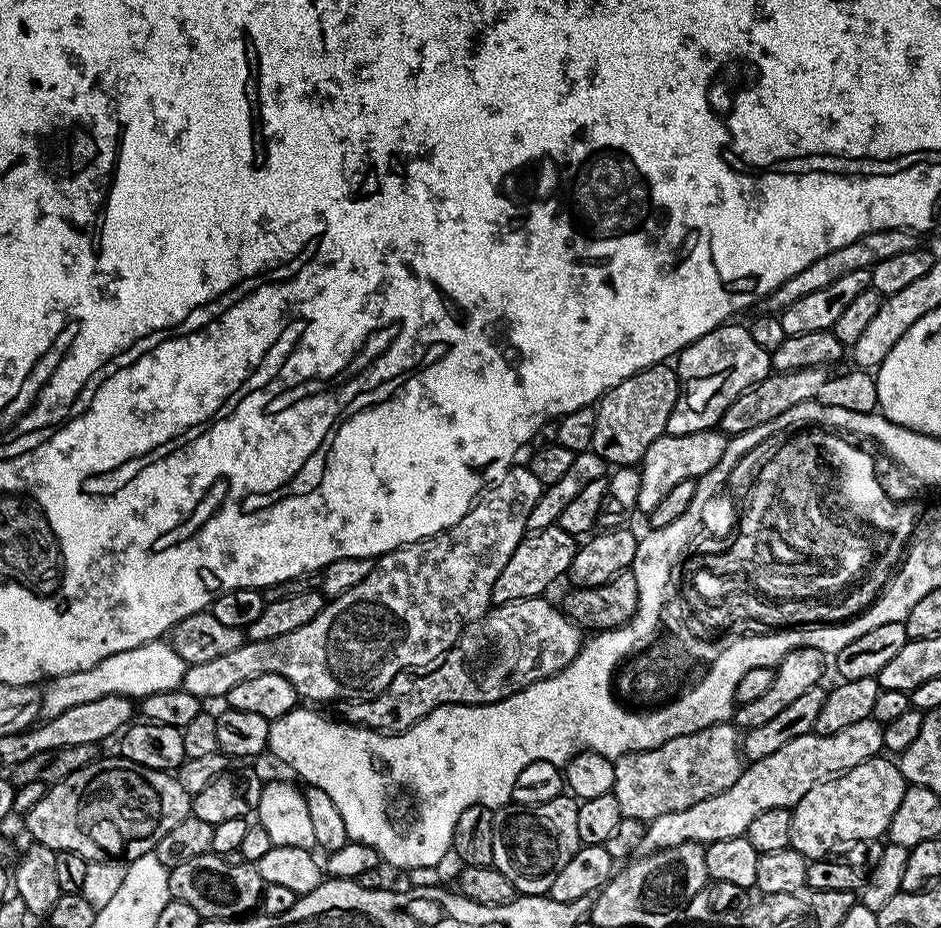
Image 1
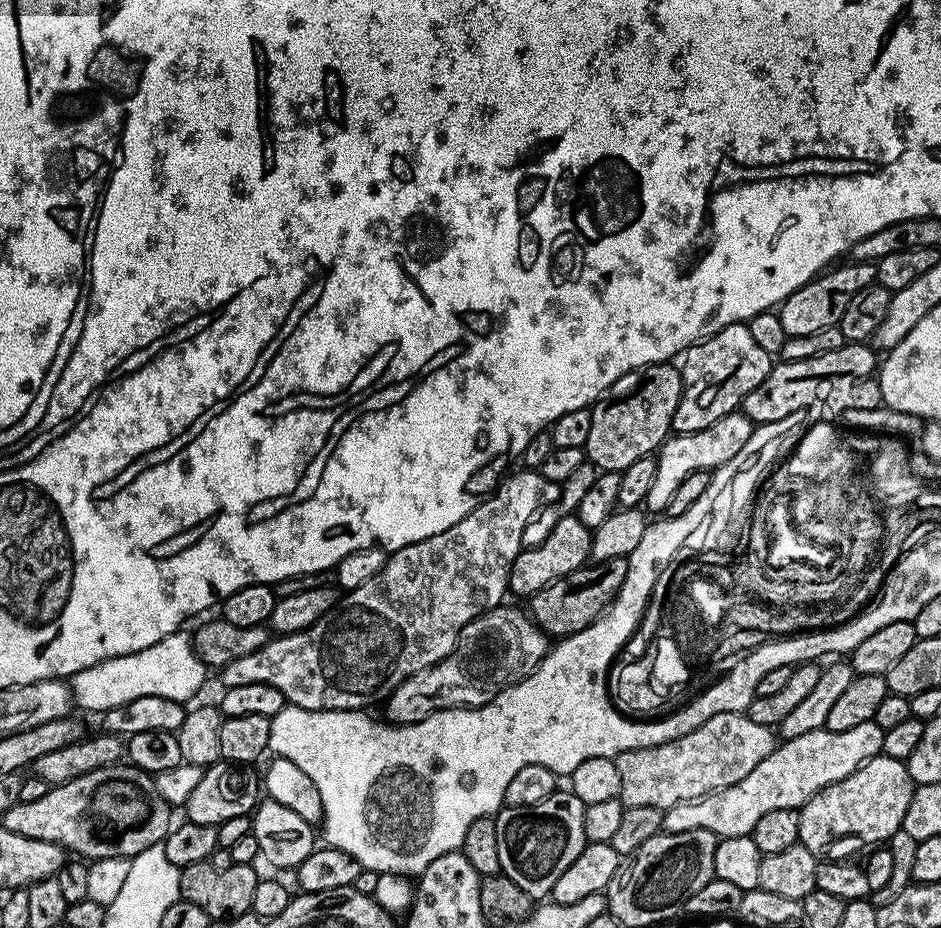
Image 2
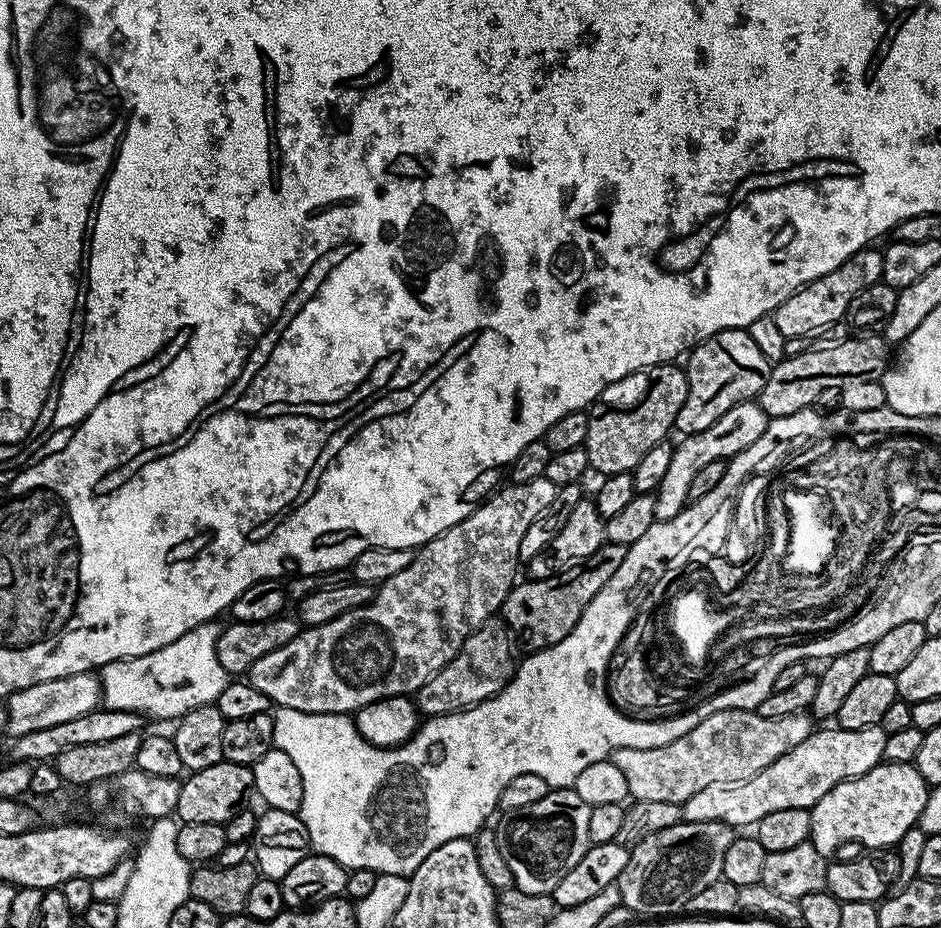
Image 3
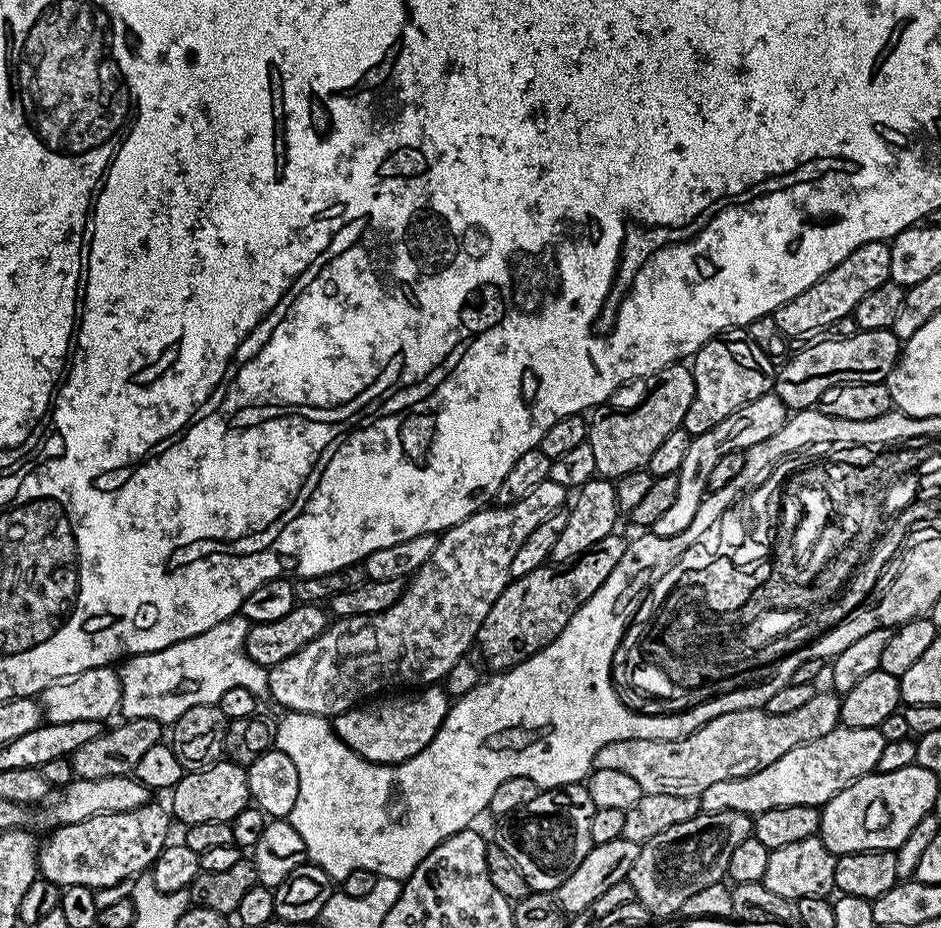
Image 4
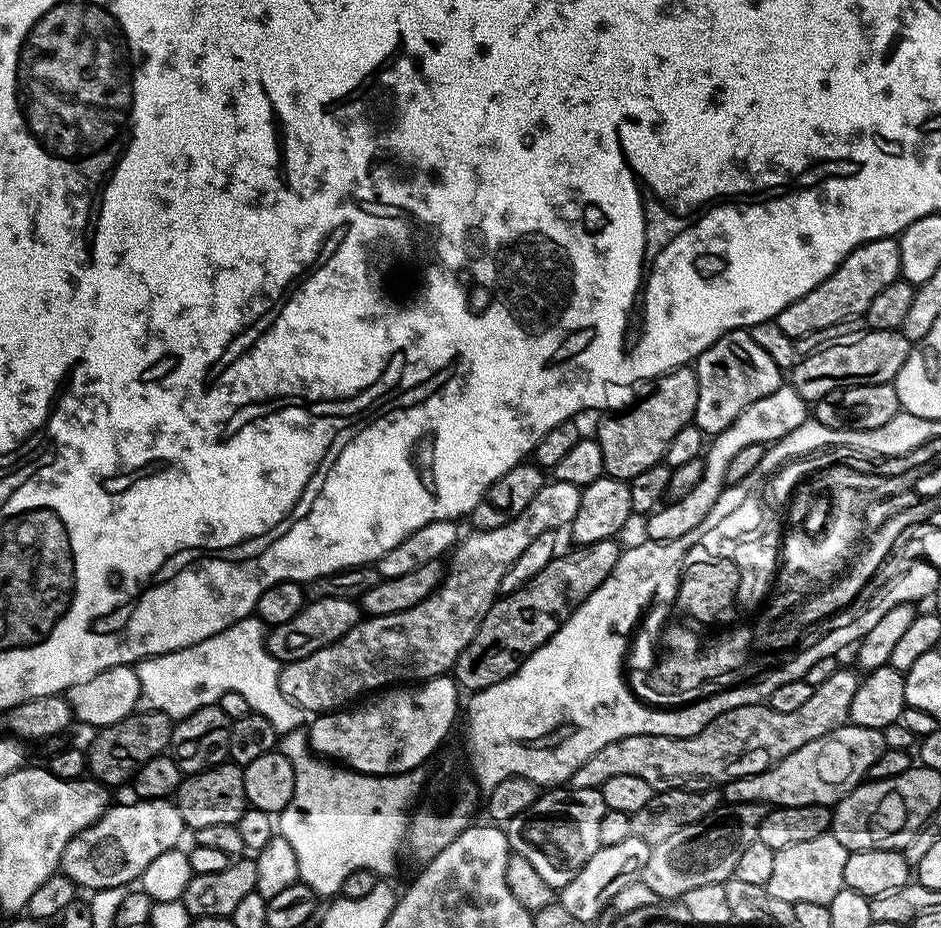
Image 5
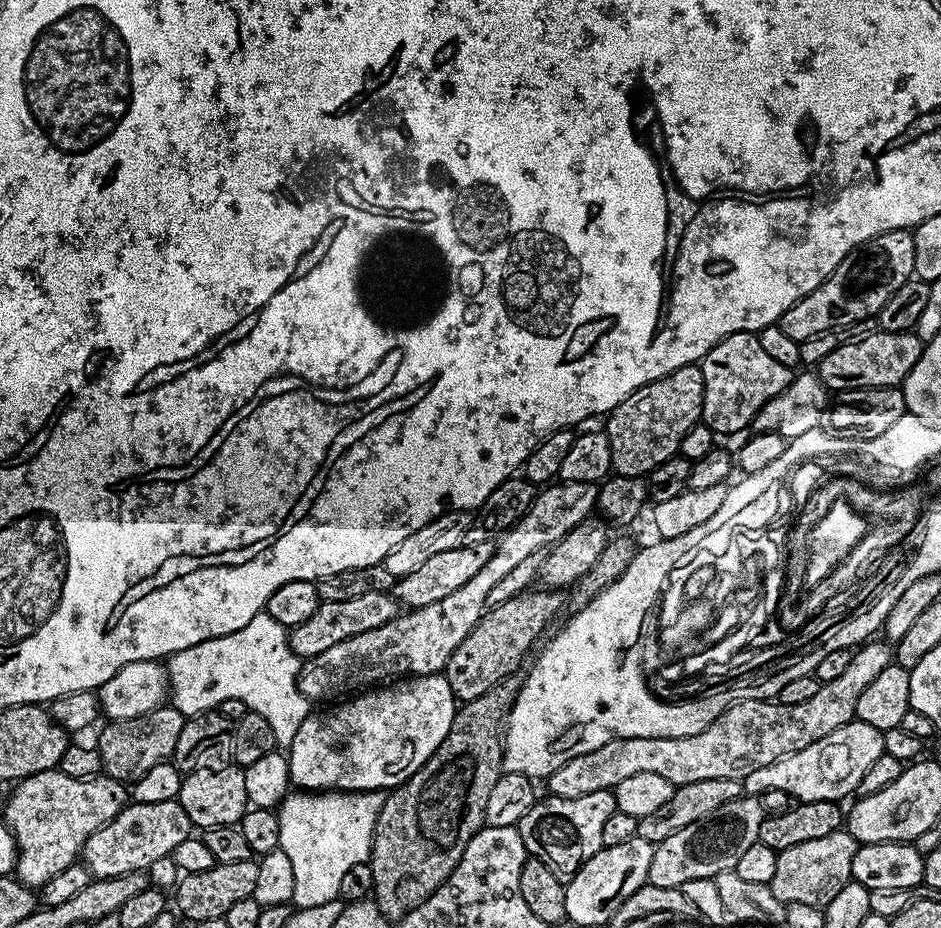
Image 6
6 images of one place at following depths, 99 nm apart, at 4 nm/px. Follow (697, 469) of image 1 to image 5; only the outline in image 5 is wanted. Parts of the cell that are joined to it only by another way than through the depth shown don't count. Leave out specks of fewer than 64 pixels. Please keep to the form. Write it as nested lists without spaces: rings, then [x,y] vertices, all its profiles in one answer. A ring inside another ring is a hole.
[[[788,382],[781,383],[780,388],[774,390],[774,394],[766,394],[762,398],[758,398],[758,402],[746,406],[746,410],[742,410],[742,414],[738,414],[738,418],[734,418],[734,422],[730,422],[730,426],[726,426],[726,430],[711,437],[702,456],[704,461],[702,478],[698,478],[694,490],[690,490],[690,494],[686,494],[686,498],[665,503],[647,517],[647,539],[663,542],[682,538],[682,534],[696,532],[707,521],[710,510],[714,510],[714,502],[721,500],[724,495],[726,469],[730,466],[731,460],[745,446],[754,446],[755,444],[772,446],[782,438],[789,436],[795,428],[802,426],[804,420],[809,419],[808,408],[810,408],[809,401],[802,399],[798,390]]]

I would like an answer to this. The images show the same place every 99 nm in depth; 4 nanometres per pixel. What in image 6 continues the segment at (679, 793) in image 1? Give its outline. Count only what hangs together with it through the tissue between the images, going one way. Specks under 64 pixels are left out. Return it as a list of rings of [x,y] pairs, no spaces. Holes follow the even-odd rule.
[[[873,638],[859,645],[853,651],[850,666],[846,666],[843,674],[838,674],[838,678],[821,684],[818,694],[814,694],[814,698],[810,698],[807,702],[798,702],[794,706],[786,706],[772,698],[767,700],[737,700],[722,715],[714,718],[714,722],[710,722],[710,726],[706,726],[706,730],[702,730],[698,734],[690,734],[682,738],[622,738],[621,740],[611,740],[606,742],[606,746],[598,746],[598,750],[590,750],[590,754],[578,754],[578,758],[570,758],[570,762],[566,762],[566,766],[558,766],[558,770],[554,770],[554,774],[550,774],[546,778],[547,791],[558,798],[582,798],[582,794],[614,790],[618,786],[618,782],[622,782],[634,774],[658,774],[662,778],[666,778],[666,782],[670,782],[673,786],[679,786],[686,782],[703,782],[706,778],[730,778],[731,780],[743,781],[744,777],[754,774],[754,770],[762,770],[762,766],[770,766],[770,762],[778,762],[778,758],[786,758],[798,750],[806,750],[806,746],[810,746],[810,742],[818,742],[818,738],[826,738],[826,734],[834,734],[834,730],[849,724],[856,715],[858,698],[862,695],[862,690],[866,690],[866,686],[870,686],[870,682],[874,682],[874,678],[878,678],[878,674],[882,674],[882,670],[886,670],[886,666],[893,663],[893,660],[893,649],[883,639]]]

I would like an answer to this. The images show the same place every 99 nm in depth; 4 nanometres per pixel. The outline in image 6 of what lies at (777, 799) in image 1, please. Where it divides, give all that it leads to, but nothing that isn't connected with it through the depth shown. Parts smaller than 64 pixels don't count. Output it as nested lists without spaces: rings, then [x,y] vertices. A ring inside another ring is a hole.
[[[852,719],[849,724],[834,730],[834,734],[826,734],[826,738],[818,738],[818,742],[810,742],[806,750],[798,750],[786,758],[778,758],[778,762],[770,762],[770,766],[762,766],[762,770],[754,770],[754,774],[744,777],[742,788],[748,794],[765,794],[764,792],[785,792],[796,802],[809,800],[843,801],[843,796],[852,796],[856,791],[858,782],[866,775],[866,770],[878,762],[878,758],[884,755],[884,734],[874,726],[866,726],[866,722]]]

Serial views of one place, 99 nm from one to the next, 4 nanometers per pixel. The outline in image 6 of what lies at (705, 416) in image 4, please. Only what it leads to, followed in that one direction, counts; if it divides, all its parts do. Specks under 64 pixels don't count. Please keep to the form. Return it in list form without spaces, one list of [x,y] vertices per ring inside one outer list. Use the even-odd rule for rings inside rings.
[[[739,332],[722,338],[722,342],[708,351],[699,361],[704,383],[704,401],[702,402],[701,421],[713,434],[720,432],[728,436],[731,432],[740,432],[756,419],[758,410],[770,402],[792,381],[793,369],[774,362],[774,358],[762,350],[759,335]]]

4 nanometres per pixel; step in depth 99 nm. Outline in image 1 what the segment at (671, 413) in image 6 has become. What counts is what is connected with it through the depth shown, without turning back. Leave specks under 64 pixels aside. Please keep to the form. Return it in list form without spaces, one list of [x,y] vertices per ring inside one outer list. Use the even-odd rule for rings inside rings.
[[[665,362],[655,364],[614,386],[600,397],[595,405],[596,421],[594,422],[594,438],[591,451],[598,453],[610,466],[636,466],[641,463],[646,450],[659,436],[665,435],[670,422],[670,414],[678,402],[680,393],[680,378],[676,374],[675,367]]]

